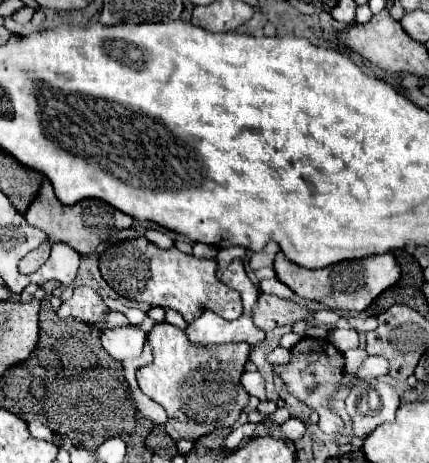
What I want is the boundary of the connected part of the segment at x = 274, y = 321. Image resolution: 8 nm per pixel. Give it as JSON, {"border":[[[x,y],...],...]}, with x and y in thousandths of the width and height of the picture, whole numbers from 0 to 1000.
{"border":[[[608,633],[590,659],[590,693],[613,715],[632,715],[646,702],[683,702],[697,689],[725,693],[725,676],[702,654],[664,650],[646,637]]]}

